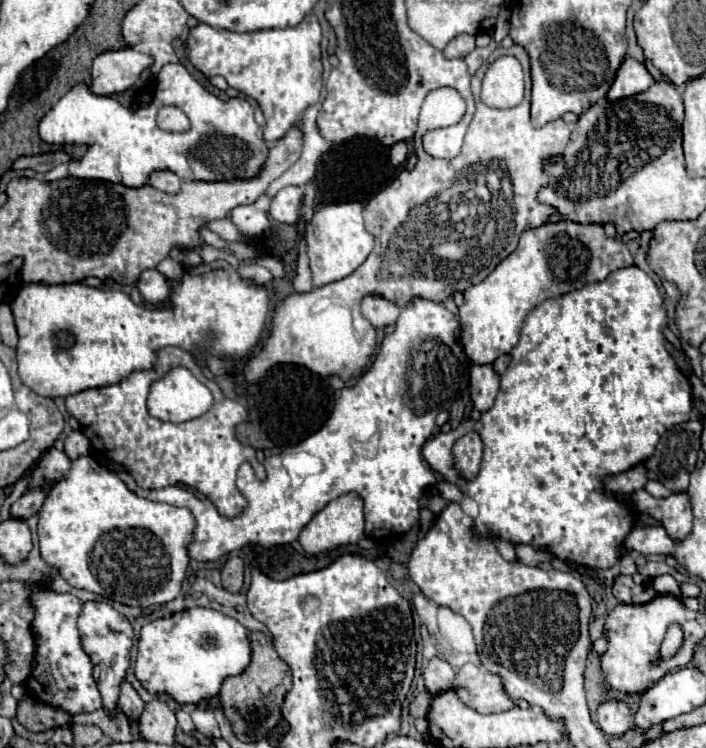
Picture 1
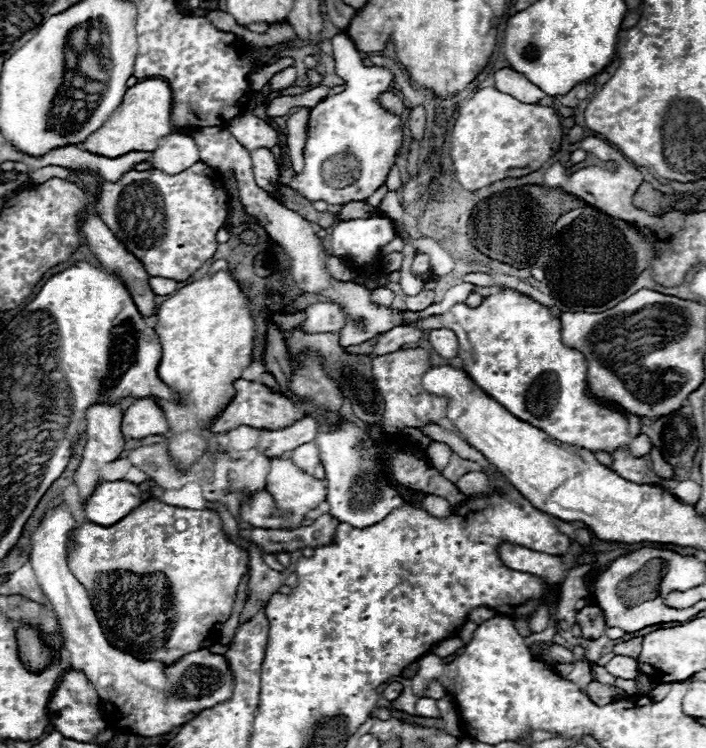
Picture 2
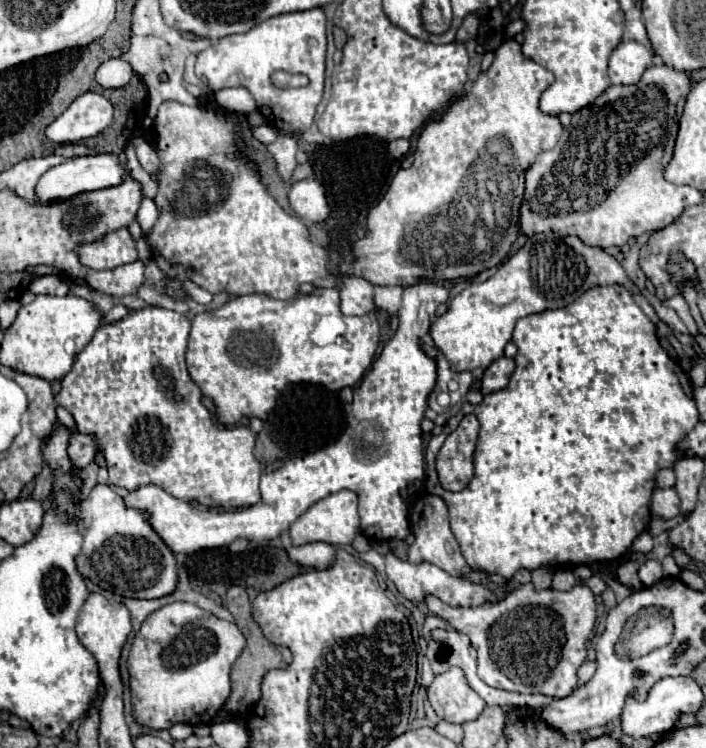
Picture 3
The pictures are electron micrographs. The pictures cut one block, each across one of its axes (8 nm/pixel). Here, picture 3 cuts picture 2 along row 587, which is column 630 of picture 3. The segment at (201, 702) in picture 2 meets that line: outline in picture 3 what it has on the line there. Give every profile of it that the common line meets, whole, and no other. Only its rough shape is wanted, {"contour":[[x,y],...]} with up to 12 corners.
{"contour":[[620,42],[608,66],[612,84],[634,84],[652,66],[652,52]]}

